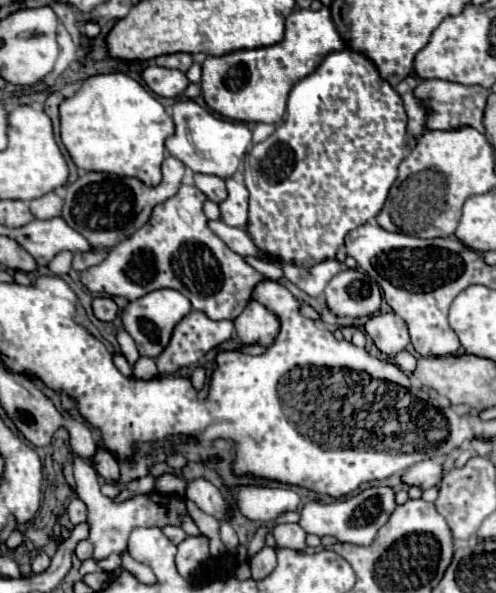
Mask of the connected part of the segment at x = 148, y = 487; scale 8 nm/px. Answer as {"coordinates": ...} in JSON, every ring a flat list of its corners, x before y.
{"coordinates":[[144,476,140,480,134,480,130,484,126,484,126,490,116,498,116,500,124,500,124,498,130,498,134,494,152,494,154,492,154,478,152,476]]}

